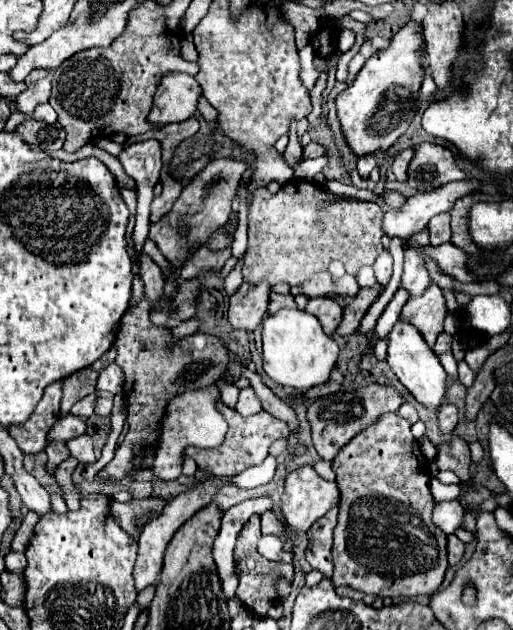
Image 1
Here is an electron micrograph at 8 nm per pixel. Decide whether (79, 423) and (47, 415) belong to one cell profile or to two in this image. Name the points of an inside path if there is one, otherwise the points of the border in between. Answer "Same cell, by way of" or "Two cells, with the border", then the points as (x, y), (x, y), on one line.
Two cells, with the border (48, 443), (47, 434), (61, 416)

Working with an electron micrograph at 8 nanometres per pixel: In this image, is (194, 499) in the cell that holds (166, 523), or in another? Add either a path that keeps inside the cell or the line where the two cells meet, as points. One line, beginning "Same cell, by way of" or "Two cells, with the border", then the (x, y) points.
Same cell, by way of (180, 509)

